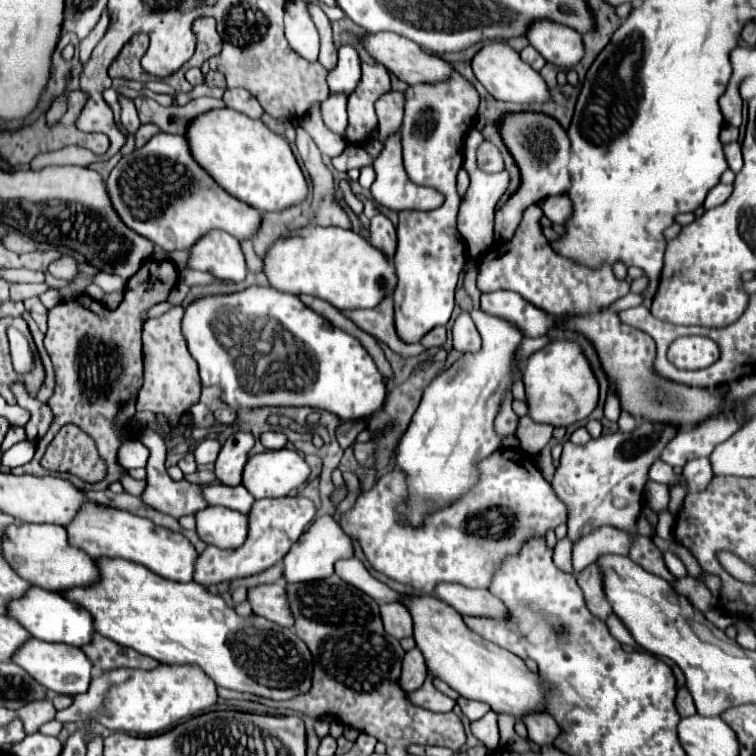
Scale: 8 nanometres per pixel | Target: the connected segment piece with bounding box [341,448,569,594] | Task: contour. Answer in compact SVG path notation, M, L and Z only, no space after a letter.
M503 448L485 458L485 462L481 462L481 484L477 484L477 490L461 498L457 506L433 514L421 530L409 530L409 526L397 524L397 512L393 506L397 506L401 498L405 498L405 480L397 474L397 470L393 470L391 474L385 474L369 492L363 492L357 498L355 506L341 518L341 528L347 536L355 538L361 548L365 548L367 560L377 572L413 588L419 594L435 594L435 588L441 582L453 582L467 588L489 588L495 572L507 556L519 554L531 538L545 538L547 530L567 524L569 518L569 508L557 498L551 484L541 476L533 456L521 448Z

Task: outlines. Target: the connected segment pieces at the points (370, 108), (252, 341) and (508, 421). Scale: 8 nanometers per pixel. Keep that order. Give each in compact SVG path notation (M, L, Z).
M363 62L361 70L363 70L363 76L357 84L357 90L353 96L349 96L347 140L351 144L361 144L369 140L369 132L377 126L375 102L391 90L389 72L383 64Z
M251 286L237 294L197 300L185 310L183 334L191 356L199 364L203 386L219 386L219 400L227 406L233 406L237 412L255 408L309 406L315 410L327 410L339 420L359 420L379 410L387 396L385 378L359 338L333 326L329 320L307 308L295 294L279 292L275 288Z
M505 398L505 406L501 408L501 414L497 414L497 434L501 436L515 436L515 430L517 430L519 416L513 414L511 400L513 398Z

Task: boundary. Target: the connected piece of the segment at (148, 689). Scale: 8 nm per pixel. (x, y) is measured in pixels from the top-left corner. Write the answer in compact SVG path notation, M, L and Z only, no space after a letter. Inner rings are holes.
M157 666L157 670L149 670L149 672L145 672L145 670L111 670L111 672L105 672L103 676L97 676L97 678L93 678L91 680L91 686L89 686L89 690L85 692L85 694L79 694L79 696L75 696L75 712L85 712L83 716L87 716L87 714L93 714L93 710L97 710L97 722L99 724L103 724L103 726L107 726L111 732L129 732L129 734L139 734L139 736L155 736L155 734L163 734L163 732L167 732L167 730L171 730L171 728L175 728L179 722L185 722L185 720L189 720L189 718L195 718L195 716L201 716L201 714L205 714L205 712L209 712L213 706L217 704L217 686L209 680L209 678L205 678L205 674L201 674L201 670L197 670L197 666Z

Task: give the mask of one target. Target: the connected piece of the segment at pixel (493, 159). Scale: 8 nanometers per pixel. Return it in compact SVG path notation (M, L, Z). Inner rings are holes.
M483 142L477 150L477 162L483 166L485 172L501 172L505 168L503 156L499 152L499 148L491 142Z

